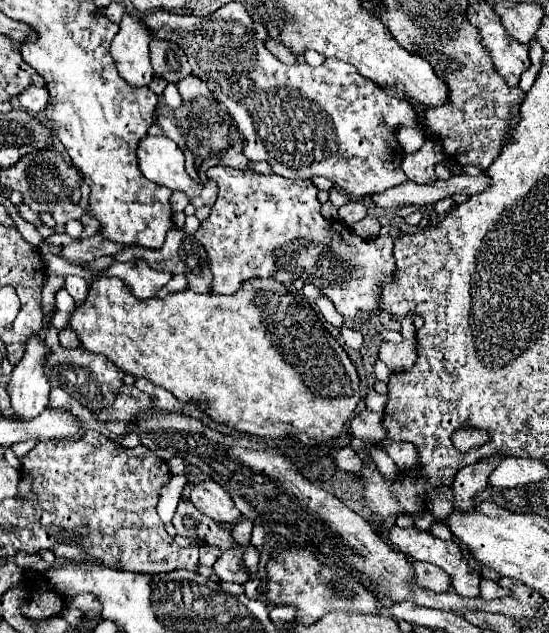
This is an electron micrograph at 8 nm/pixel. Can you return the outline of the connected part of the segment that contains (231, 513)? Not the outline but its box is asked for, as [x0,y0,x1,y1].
[191,480,241,526]

